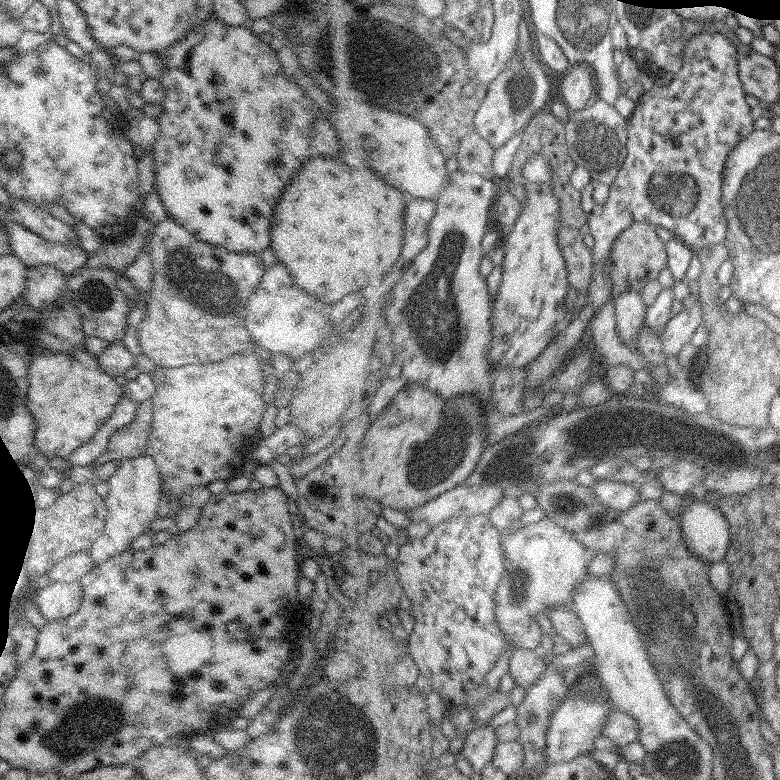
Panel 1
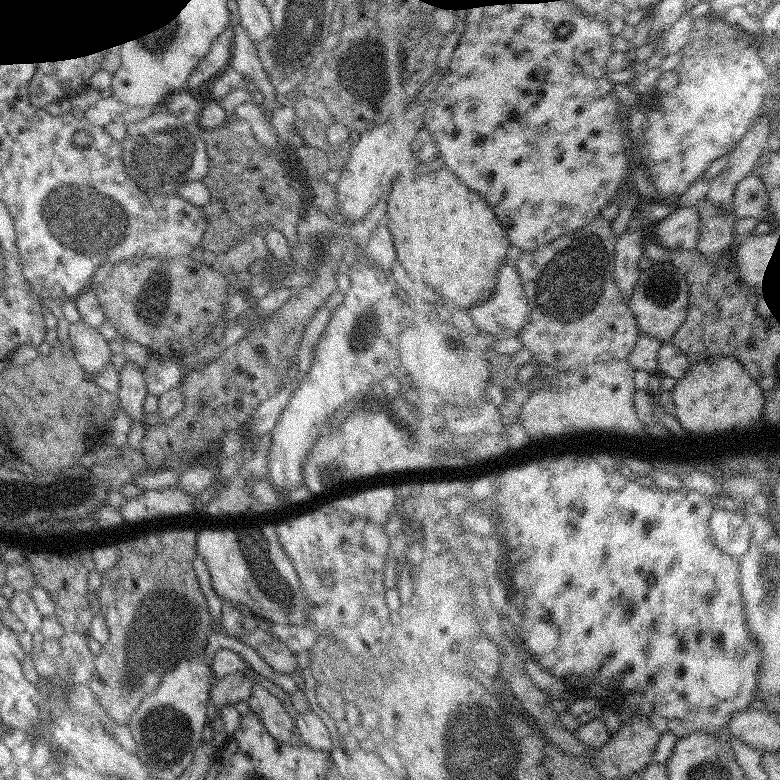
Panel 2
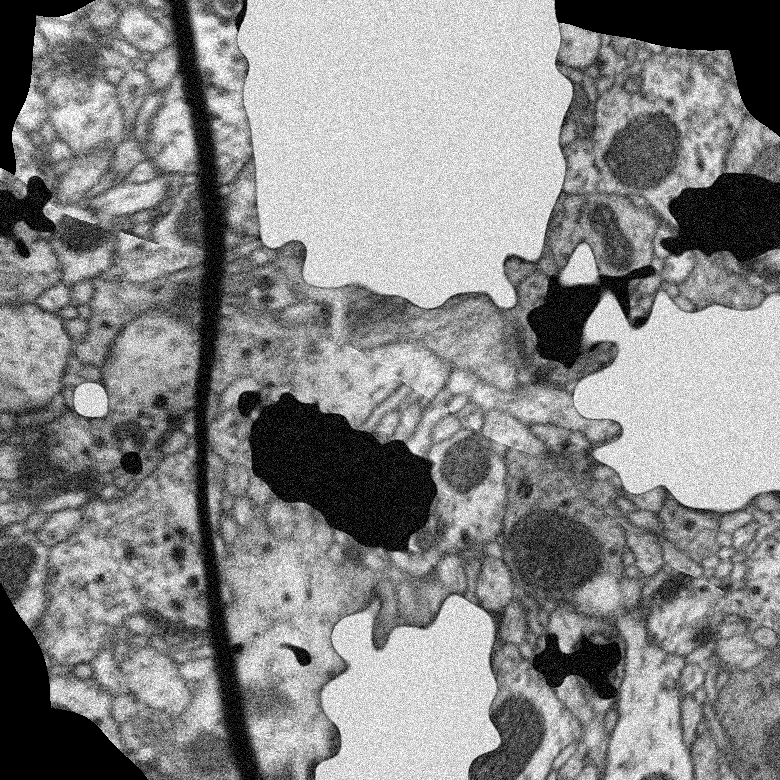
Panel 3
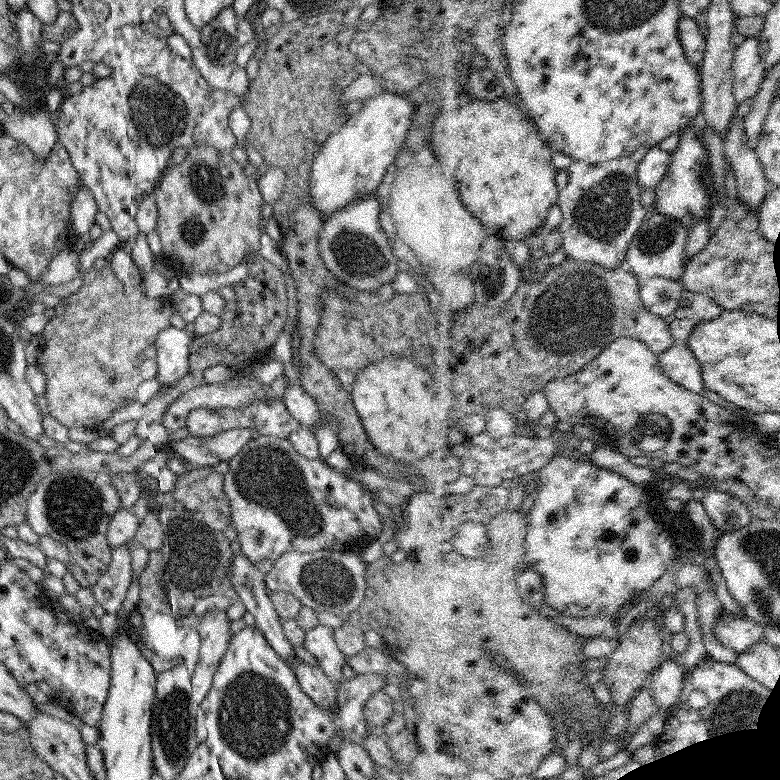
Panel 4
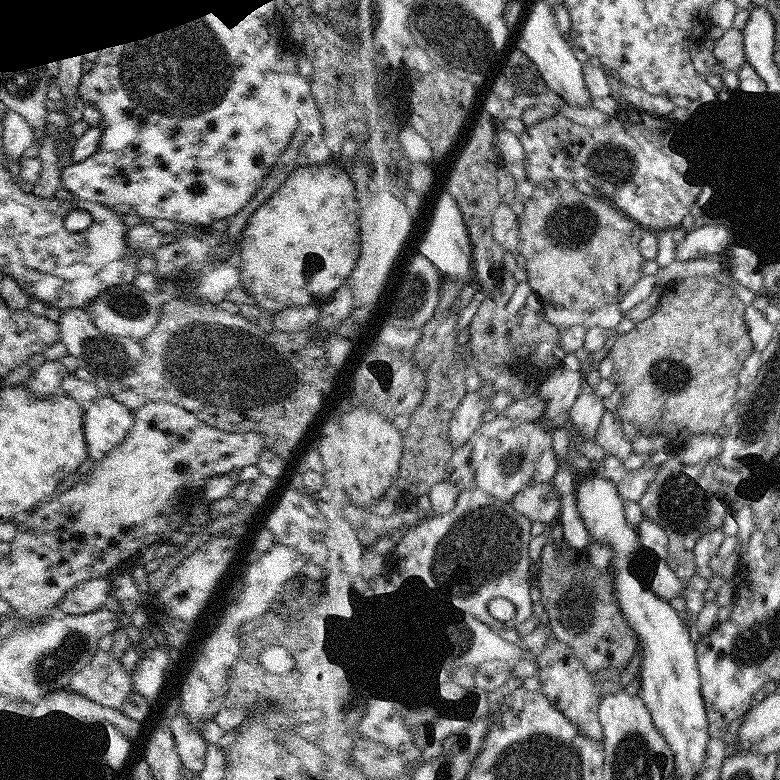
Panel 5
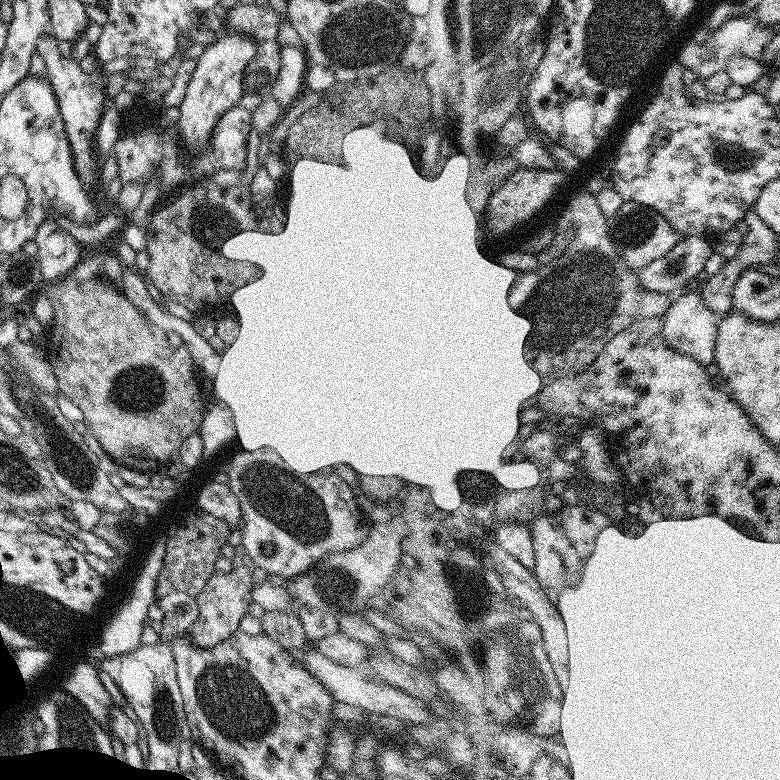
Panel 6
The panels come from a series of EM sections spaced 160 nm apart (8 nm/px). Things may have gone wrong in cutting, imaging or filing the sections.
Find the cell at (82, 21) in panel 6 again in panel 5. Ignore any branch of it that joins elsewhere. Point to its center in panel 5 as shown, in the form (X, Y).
(728, 51)

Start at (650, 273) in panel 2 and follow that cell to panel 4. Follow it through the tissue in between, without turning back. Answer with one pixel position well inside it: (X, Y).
(661, 249)

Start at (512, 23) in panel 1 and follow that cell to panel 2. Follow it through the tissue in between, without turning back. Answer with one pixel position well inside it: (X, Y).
(254, 18)

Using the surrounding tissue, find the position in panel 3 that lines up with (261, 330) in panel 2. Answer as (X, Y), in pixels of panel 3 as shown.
(535, 275)

